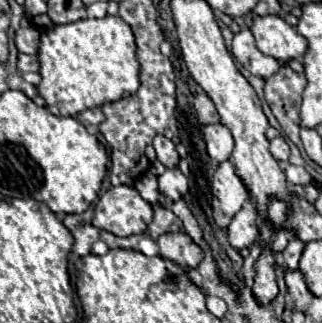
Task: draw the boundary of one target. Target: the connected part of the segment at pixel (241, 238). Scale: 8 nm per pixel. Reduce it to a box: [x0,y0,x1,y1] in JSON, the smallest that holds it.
[226,203,260,251]

